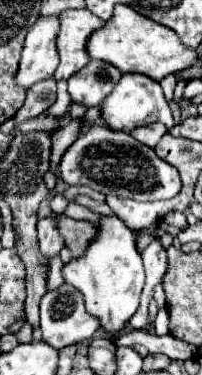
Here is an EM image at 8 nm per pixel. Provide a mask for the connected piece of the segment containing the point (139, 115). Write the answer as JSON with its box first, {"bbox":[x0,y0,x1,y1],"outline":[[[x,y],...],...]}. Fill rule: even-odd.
{"bbox":[101,73,173,131],"outline":[[[125,73],[119,79],[119,83],[115,85],[115,89],[103,99],[101,119],[113,131],[133,131],[141,125],[149,125],[155,121],[165,123],[169,129],[173,127],[173,115],[171,115],[169,103],[163,97],[161,85],[153,79],[149,79],[145,75],[137,75],[137,73]]]}

